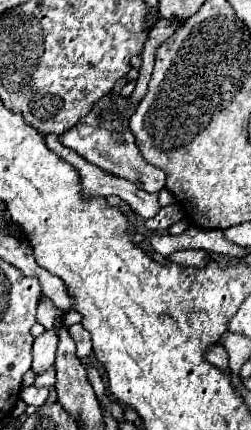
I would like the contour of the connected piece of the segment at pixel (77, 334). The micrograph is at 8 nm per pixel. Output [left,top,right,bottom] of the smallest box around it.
[69,324,91,360]

